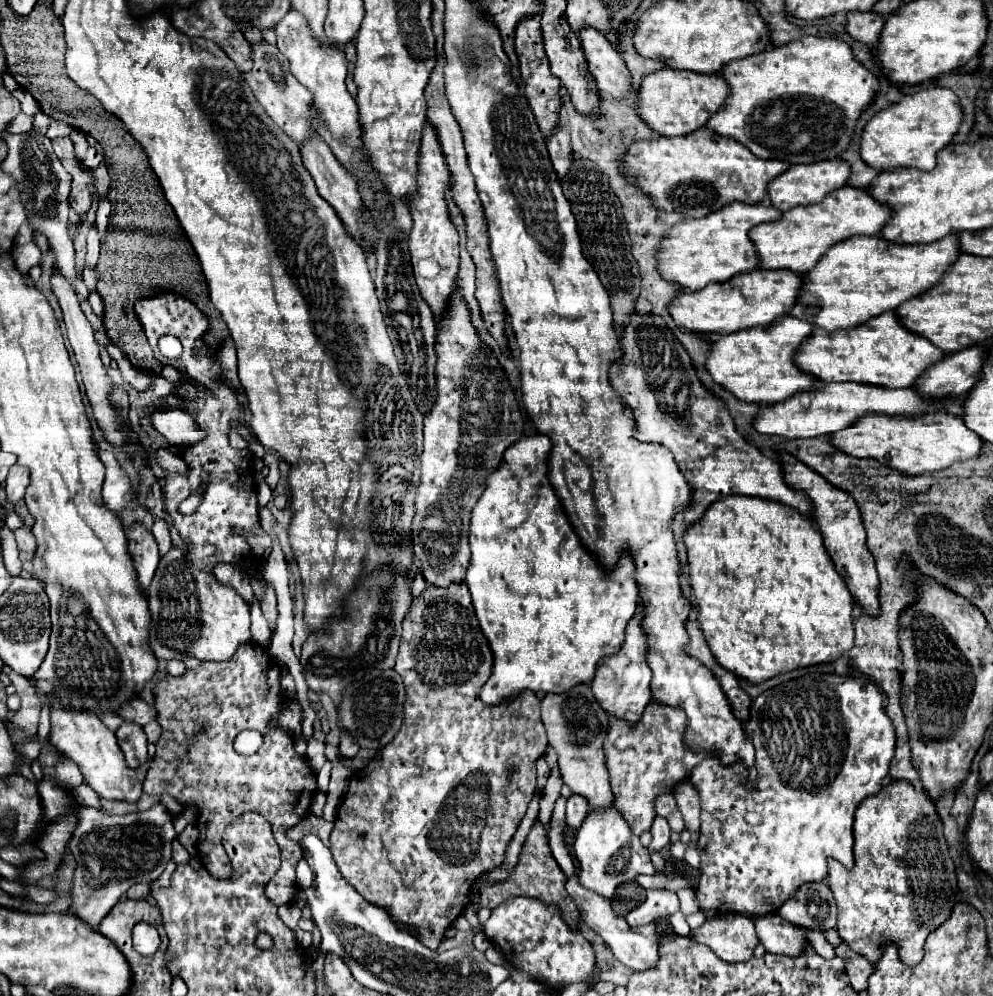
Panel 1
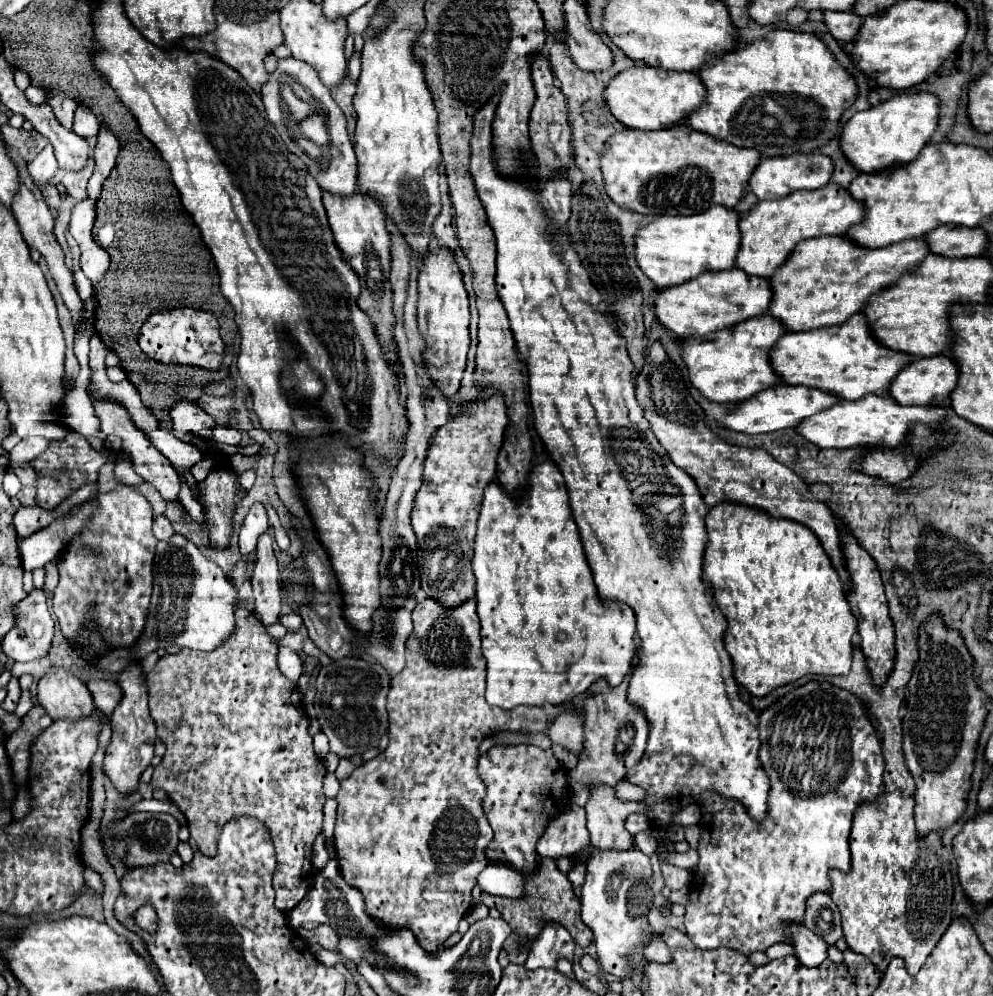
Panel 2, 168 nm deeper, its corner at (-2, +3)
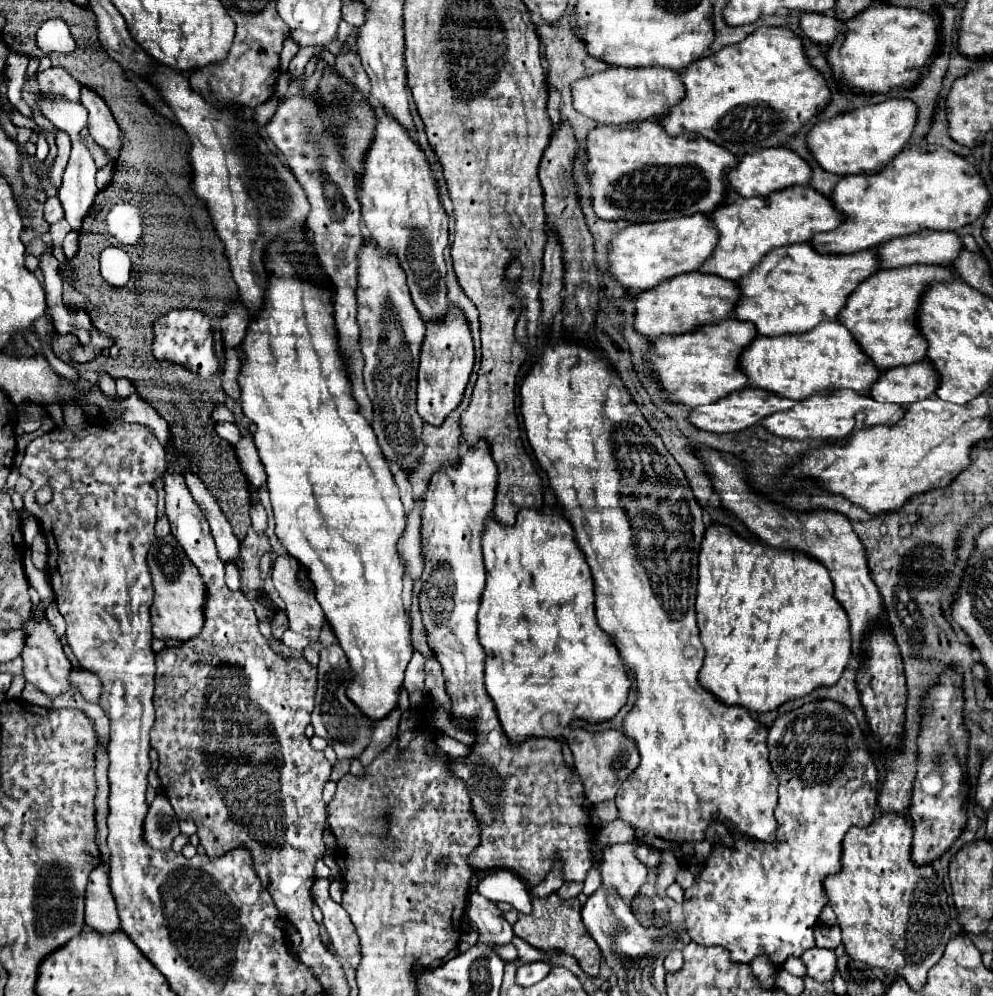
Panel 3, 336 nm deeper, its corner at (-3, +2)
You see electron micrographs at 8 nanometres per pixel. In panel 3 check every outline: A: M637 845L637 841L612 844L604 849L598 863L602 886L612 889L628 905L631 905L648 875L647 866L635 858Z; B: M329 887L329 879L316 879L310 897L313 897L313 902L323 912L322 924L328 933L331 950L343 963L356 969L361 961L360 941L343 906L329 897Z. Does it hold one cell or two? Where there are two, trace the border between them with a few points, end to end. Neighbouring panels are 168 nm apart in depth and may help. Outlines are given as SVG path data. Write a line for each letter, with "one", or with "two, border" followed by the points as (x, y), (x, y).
A: one
B: one

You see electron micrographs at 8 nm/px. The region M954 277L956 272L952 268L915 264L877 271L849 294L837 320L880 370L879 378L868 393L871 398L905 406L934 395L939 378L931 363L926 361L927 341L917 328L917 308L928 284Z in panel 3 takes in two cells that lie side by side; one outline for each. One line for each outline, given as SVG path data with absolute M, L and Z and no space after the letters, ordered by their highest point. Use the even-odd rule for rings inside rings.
M925 264L877 271L849 294L837 320L851 333L853 341L880 372L897 366L916 365L926 361L927 355L927 341L917 328L921 295L933 281L946 281L954 277L956 272L952 268Z
M917 362L880 372L868 394L879 402L905 406L934 395L938 383L931 363Z

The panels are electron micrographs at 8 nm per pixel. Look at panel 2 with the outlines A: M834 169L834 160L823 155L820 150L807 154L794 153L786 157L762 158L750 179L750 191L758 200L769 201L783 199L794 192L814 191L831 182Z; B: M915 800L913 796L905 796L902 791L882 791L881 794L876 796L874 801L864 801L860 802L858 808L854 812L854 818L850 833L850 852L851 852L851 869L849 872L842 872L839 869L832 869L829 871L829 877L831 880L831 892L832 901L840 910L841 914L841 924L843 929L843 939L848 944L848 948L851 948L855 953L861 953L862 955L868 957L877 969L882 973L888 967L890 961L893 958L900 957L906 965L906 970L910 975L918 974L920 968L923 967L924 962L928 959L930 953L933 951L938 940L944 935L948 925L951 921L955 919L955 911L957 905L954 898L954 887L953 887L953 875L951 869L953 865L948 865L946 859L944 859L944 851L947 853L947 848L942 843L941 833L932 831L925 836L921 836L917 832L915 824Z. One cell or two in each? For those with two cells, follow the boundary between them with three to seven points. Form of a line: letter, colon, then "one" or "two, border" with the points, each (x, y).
A: one
B: one

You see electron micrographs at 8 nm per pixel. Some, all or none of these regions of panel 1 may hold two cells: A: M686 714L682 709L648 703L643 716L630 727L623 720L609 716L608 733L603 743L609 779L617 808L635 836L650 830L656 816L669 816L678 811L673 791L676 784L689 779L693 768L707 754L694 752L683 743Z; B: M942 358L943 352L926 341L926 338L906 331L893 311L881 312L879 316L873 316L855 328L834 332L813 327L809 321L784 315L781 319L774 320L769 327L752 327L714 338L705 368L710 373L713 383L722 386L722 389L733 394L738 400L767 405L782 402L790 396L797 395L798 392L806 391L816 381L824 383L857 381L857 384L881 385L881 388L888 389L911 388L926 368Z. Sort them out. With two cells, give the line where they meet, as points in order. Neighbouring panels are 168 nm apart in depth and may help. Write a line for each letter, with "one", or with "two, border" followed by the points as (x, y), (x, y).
A: two, border (672, 793), (663, 793), (653, 801), (653, 809), (657, 815)
B: two, border (813, 327), (809, 336), (797, 348), (795, 362), (799, 368), (813, 376), (816, 380)

